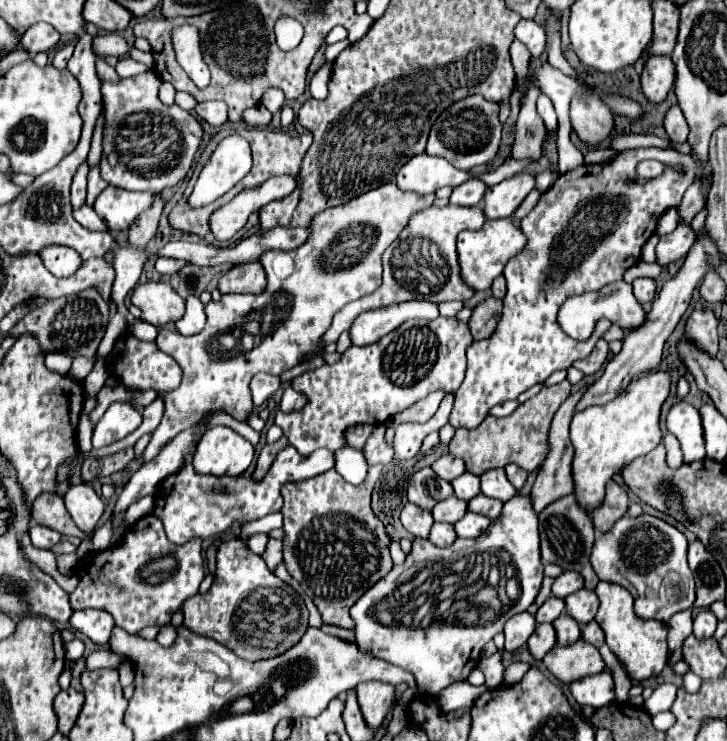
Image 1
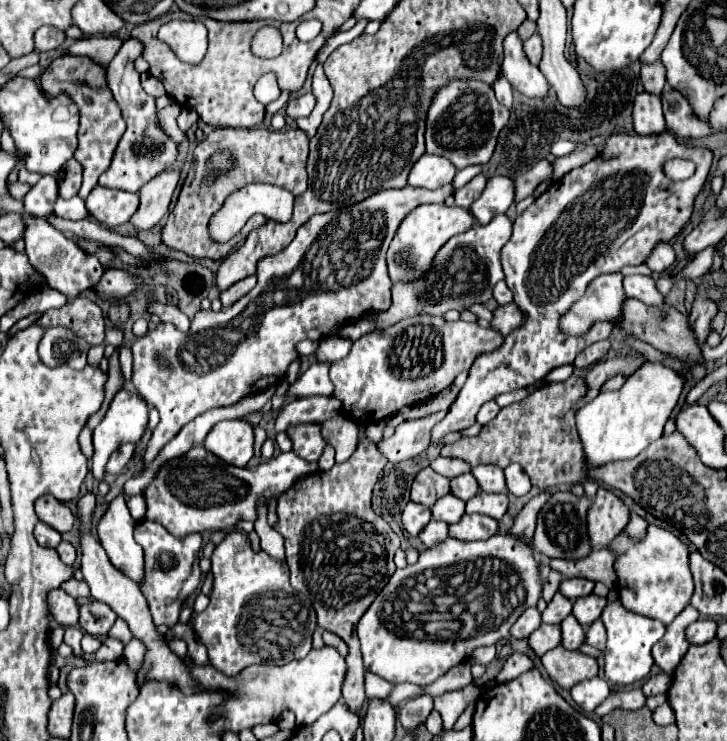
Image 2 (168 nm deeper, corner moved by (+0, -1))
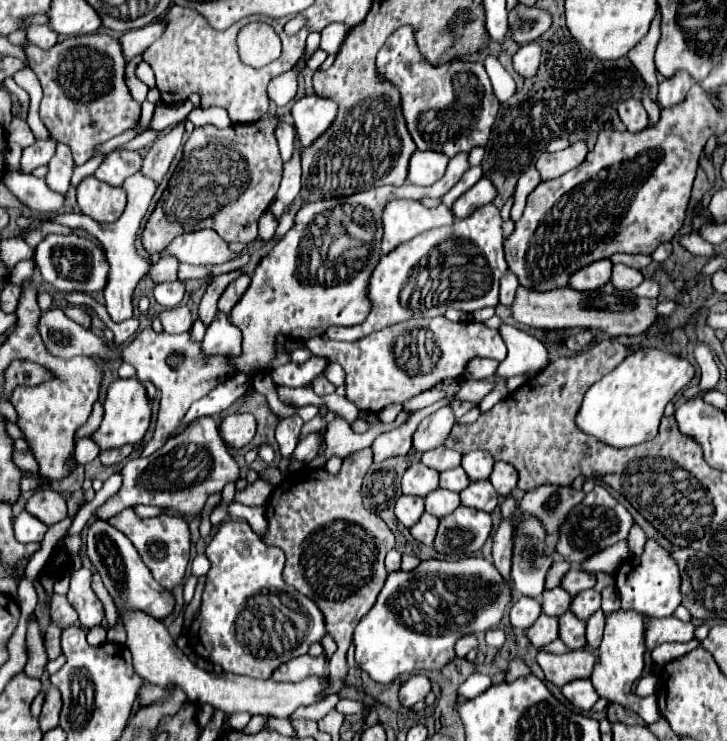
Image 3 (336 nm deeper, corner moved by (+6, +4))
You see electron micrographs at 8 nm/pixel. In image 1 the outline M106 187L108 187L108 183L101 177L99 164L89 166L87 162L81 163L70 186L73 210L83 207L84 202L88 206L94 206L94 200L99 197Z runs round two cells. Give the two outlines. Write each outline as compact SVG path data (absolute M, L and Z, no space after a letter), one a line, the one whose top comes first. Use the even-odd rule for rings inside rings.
M87 162L81 163L78 170L74 174L72 184L70 186L70 199L73 210L83 207L87 197L87 176L89 173L89 165Z
M99 164L89 166L86 204L88 204L88 206L94 206L94 200L99 197L100 193L102 193L106 187L108 187L108 183L101 177Z

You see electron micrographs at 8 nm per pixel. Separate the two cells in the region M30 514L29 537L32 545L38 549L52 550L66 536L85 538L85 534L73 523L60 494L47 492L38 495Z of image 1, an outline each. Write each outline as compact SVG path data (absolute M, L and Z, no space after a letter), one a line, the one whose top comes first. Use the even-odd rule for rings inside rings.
M43 493L36 497L30 510L31 520L43 527L49 527L62 536L73 536L84 539L85 534L73 523L65 507L63 496L57 493Z
M32 521L29 526L29 537L31 537L31 543L34 547L43 550L52 550L52 547L60 542L64 536L54 531L54 529L43 527Z

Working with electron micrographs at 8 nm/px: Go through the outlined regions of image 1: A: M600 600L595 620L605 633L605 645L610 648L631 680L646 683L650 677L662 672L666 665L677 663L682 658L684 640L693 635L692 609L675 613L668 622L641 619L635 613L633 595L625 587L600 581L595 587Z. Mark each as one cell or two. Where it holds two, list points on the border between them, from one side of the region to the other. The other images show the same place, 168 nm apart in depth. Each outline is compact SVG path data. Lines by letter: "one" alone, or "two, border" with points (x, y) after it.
A: two, border (666, 623), (666, 644), (667, 664)

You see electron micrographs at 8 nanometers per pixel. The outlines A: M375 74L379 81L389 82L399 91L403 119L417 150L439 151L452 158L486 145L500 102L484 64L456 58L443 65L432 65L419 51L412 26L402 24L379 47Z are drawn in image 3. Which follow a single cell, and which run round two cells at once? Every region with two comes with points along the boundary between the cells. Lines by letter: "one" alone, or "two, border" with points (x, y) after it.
A: one

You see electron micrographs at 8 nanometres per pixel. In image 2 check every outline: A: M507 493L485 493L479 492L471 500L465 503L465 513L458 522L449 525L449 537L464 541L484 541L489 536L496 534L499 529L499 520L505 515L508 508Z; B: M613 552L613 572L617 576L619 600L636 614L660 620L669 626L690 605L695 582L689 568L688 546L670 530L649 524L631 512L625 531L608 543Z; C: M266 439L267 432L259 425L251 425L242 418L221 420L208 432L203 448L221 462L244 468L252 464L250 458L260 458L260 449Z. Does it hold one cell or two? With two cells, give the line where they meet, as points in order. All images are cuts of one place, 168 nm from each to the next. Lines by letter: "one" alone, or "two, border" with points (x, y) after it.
A: two, border (465, 513), (484, 513), (497, 521)
B: two, border (649, 524), (640, 538), (630, 536), (625, 530)
C: two, border (252, 425), (252, 446), (255, 457)

